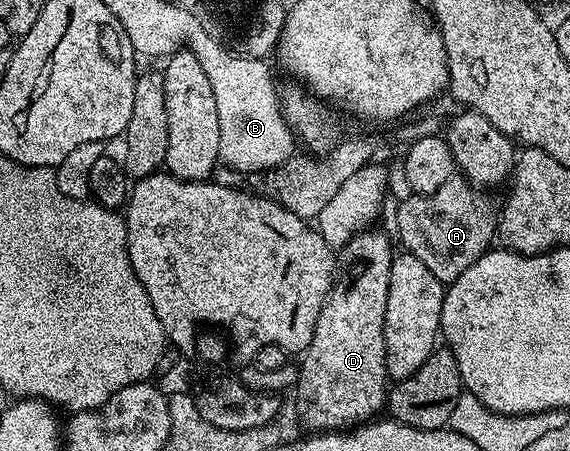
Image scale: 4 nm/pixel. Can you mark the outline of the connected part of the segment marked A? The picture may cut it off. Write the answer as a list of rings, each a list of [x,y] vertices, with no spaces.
[[[454,176],[439,188],[439,192],[430,194],[410,193],[409,198],[405,198],[397,206],[397,234],[401,237],[401,242],[408,253],[414,254],[443,284],[454,282],[479,256],[483,256],[491,249],[497,234],[497,223],[499,221],[498,211],[493,210],[493,202],[488,198],[484,189],[478,188],[472,182],[461,176]]]

